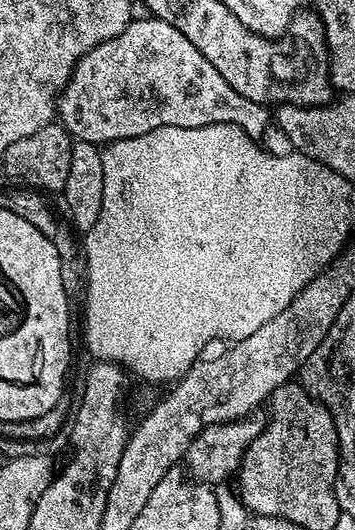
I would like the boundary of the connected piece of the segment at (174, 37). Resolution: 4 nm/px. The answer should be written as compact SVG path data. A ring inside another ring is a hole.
M154 16L146 17L136 17L119 33L83 52L83 57L70 71L71 83L64 88L59 106L57 102L58 121L68 127L76 139L96 144L145 136L145 132L153 132L162 126L201 128L217 124L237 126L248 138L262 139L262 134L273 126L272 111L267 111L262 102L241 96L241 92L231 87L229 80L225 80L225 76L221 76L221 72L217 72L205 56L201 56L199 49L172 22Z

